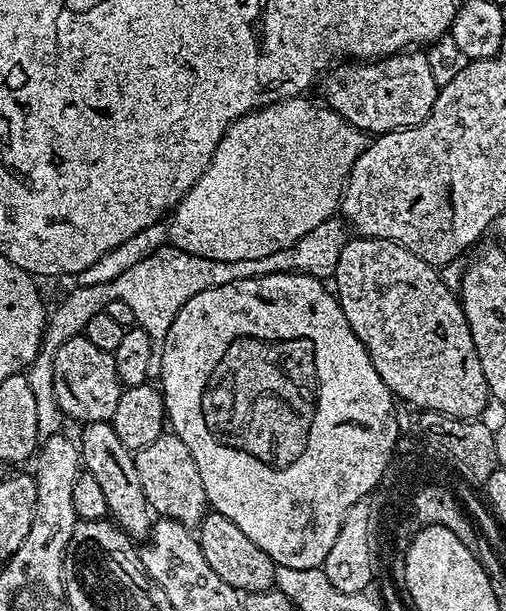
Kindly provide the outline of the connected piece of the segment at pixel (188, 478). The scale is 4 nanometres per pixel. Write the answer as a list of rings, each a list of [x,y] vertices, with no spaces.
[[[165,431],[158,439],[154,439],[154,443],[135,450],[134,456],[138,467],[138,479],[142,479],[142,491],[146,491],[146,499],[152,507],[153,514],[168,517],[187,527],[199,526],[205,513],[209,512],[210,506],[206,499],[206,487],[202,487],[202,475],[198,475],[194,455],[190,455],[186,443],[182,443],[182,439],[178,439],[175,433]]]

